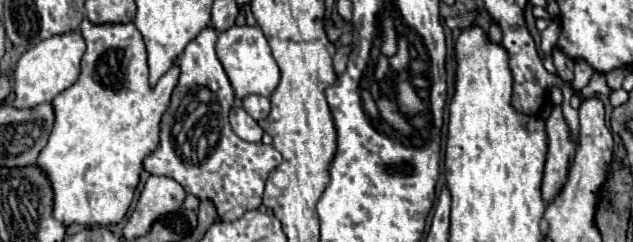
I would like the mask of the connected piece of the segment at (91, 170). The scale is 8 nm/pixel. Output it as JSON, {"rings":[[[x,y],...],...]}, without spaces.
{"rings":[[[88,19],[82,21],[80,31],[86,39],[86,53],[82,57],[82,73],[78,77],[78,81],[74,85],[70,85],[66,91],[62,91],[58,97],[54,97],[52,105],[56,111],[56,121],[54,121],[54,129],[50,133],[50,139],[46,143],[46,147],[40,151],[36,165],[50,177],[52,181],[52,189],[54,189],[54,217],[58,221],[62,221],[64,225],[72,225],[72,223],[80,223],[80,225],[112,225],[112,223],[120,223],[124,219],[124,215],[128,213],[132,199],[134,199],[134,191],[140,183],[140,173],[142,173],[142,161],[158,147],[158,133],[160,133],[160,119],[162,113],[166,113],[166,105],[170,105],[170,97],[174,91],[174,85],[178,83],[178,61],[170,67],[170,71],[166,75],[160,77],[160,81],[152,87],[148,83],[148,57],[146,57],[146,45],[142,41],[142,35],[138,33],[138,29],[132,23],[102,23],[102,25],[94,25]]]}

